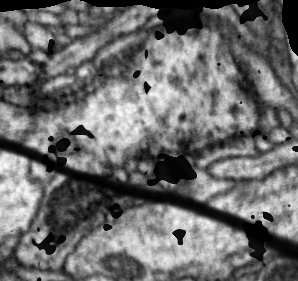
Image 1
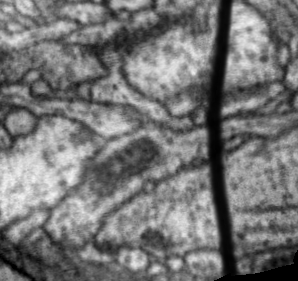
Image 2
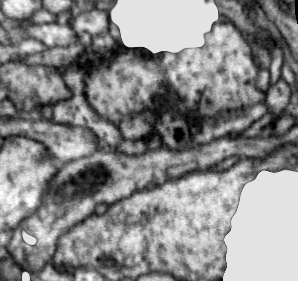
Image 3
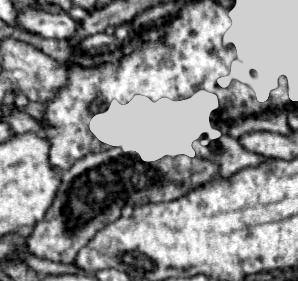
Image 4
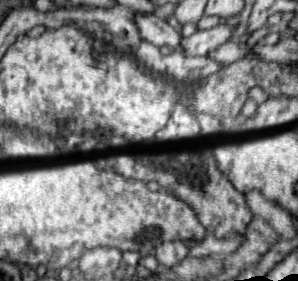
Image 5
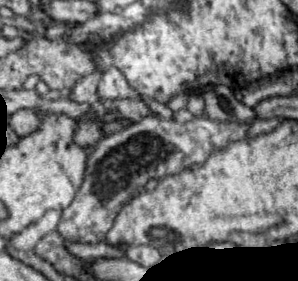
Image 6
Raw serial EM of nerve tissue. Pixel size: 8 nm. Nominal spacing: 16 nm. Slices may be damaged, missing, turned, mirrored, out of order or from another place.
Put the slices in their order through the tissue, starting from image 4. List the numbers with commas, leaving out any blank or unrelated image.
4, 1, 6, 5, 2, 3

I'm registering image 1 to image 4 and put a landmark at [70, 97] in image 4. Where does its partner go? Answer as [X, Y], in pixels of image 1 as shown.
[36, 138]

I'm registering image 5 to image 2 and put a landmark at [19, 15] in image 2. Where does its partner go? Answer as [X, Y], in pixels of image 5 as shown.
[263, 28]

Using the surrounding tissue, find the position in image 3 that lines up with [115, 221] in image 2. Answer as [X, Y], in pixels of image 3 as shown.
[70, 243]

